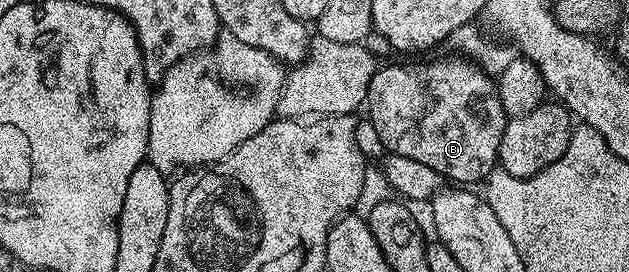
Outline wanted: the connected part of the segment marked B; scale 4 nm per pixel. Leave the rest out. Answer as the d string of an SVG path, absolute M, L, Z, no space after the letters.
M450 58L454 59L381 66L370 81L366 110L385 152L422 161L422 165L430 165L442 177L453 175L456 179L484 181L491 171L497 170L502 133L510 116L504 112L500 94L496 92L495 78L467 58Z

